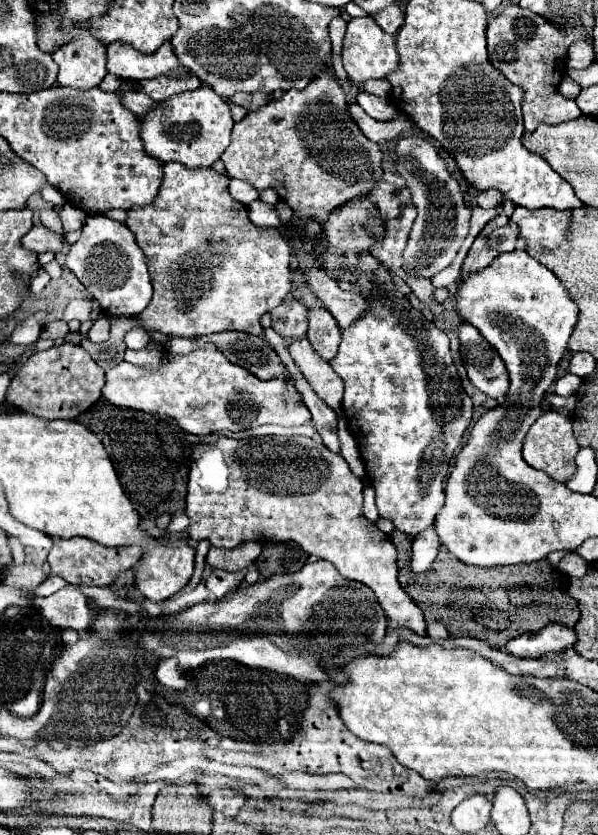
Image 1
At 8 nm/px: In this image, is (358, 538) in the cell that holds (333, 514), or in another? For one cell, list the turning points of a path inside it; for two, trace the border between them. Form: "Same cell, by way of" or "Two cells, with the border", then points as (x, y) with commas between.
Same cell, by way of (343, 518)

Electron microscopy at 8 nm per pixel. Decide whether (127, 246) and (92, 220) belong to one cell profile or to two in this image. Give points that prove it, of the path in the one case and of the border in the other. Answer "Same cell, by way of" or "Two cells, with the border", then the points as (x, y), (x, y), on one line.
Same cell, by way of (110, 234)

